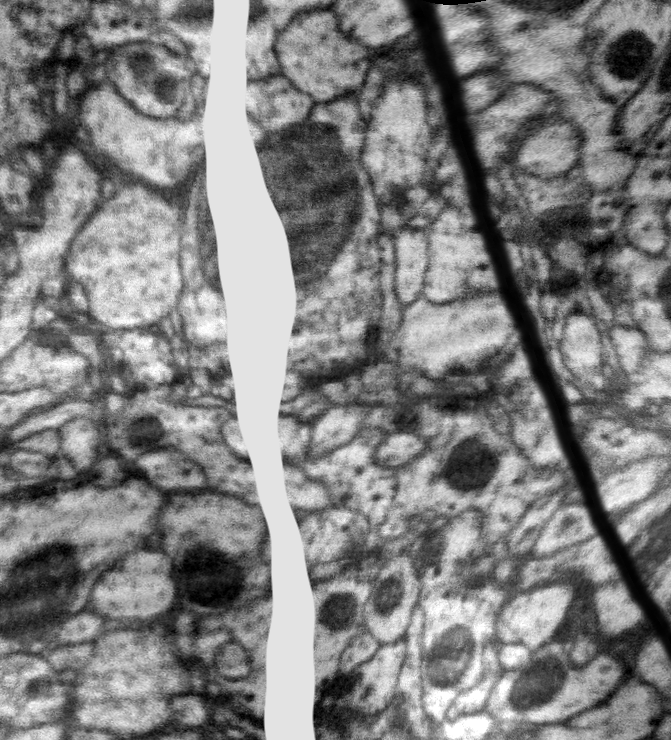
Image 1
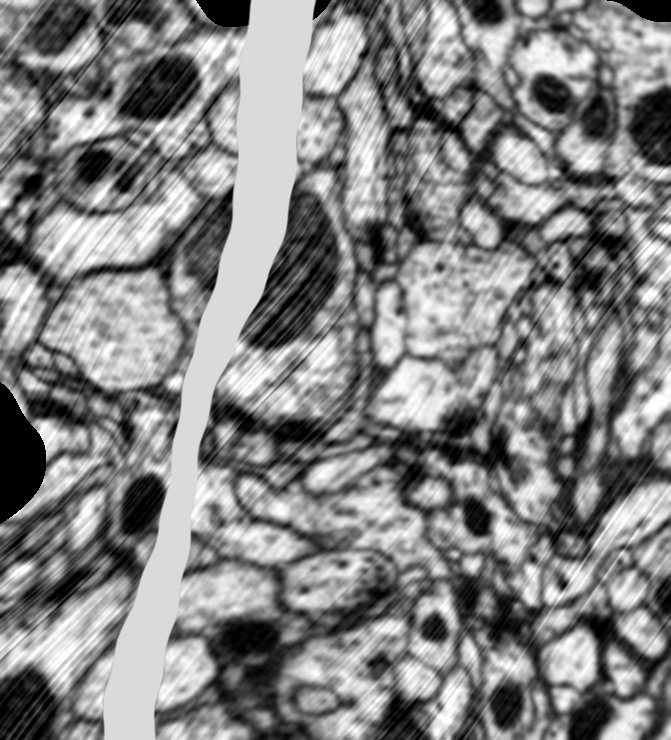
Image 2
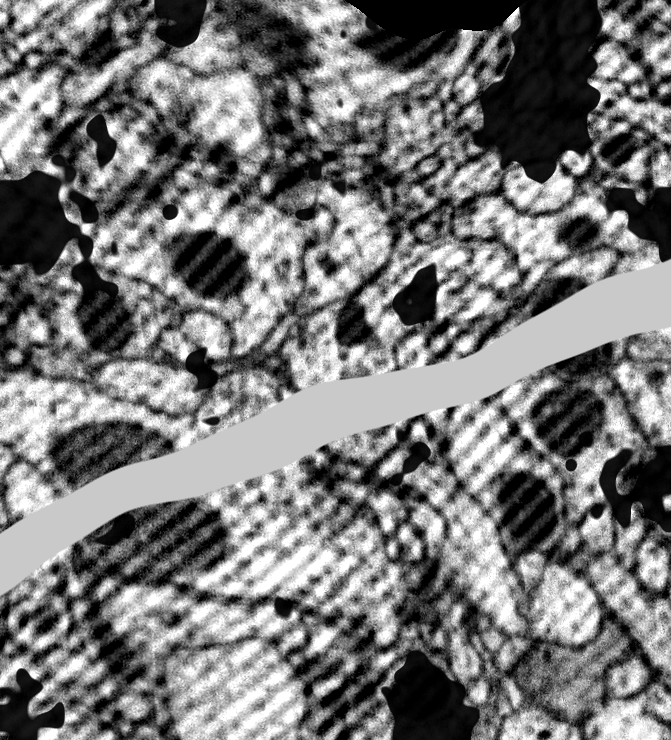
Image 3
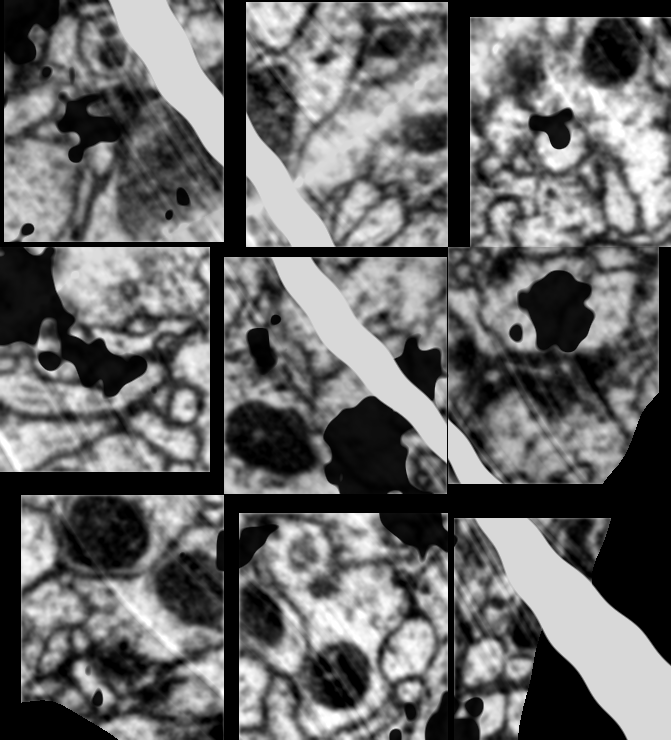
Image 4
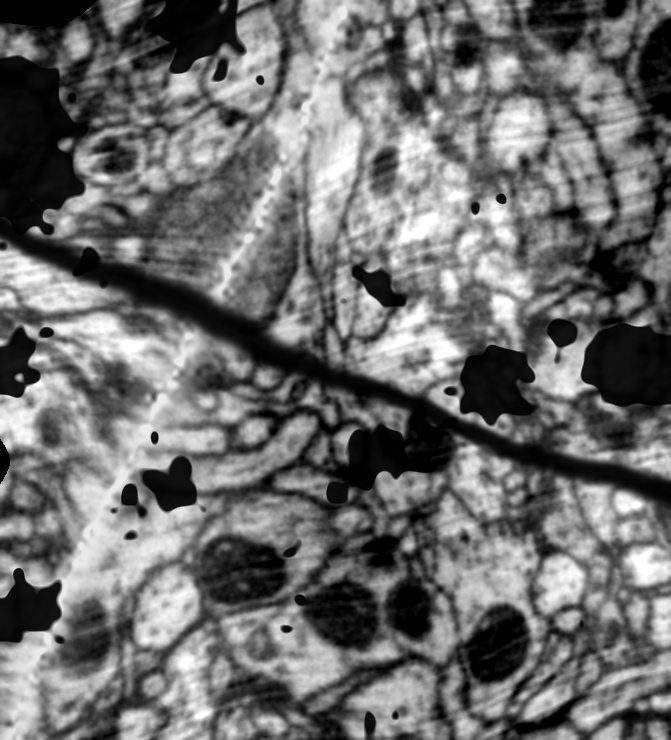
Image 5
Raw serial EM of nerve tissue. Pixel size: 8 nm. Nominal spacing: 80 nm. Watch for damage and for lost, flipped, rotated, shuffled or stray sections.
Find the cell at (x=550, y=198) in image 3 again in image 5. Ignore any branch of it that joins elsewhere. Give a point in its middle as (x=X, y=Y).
(x=562, y=582)

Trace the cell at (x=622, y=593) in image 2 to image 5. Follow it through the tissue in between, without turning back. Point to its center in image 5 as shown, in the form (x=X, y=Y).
(x=629, y=501)

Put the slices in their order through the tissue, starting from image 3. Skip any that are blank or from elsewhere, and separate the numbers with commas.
3, 4, 5, 1, 2

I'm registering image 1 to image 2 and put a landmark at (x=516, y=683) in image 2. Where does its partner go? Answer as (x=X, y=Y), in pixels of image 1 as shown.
(x=463, y=639)

